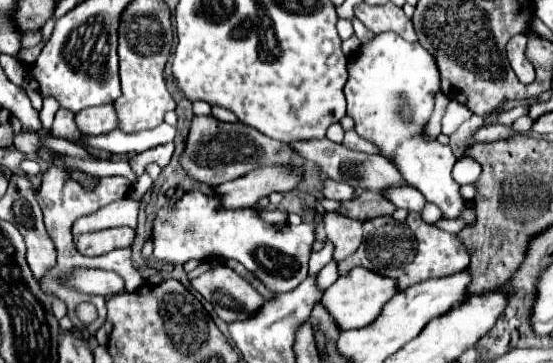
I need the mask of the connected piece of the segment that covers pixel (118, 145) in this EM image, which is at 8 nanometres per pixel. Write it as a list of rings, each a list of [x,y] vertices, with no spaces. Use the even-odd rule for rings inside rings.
[[[162,123],[158,129],[146,129],[138,133],[124,133],[118,129],[96,137],[84,135],[84,143],[90,143],[90,147],[102,147],[112,153],[142,153],[156,145],[174,141],[174,135],[176,135],[176,127]]]

